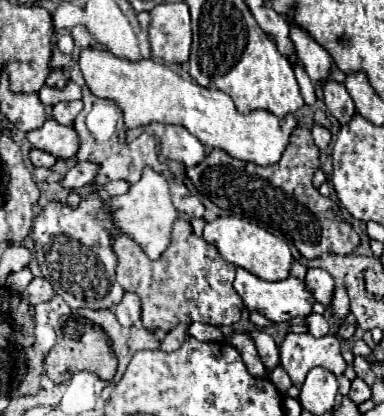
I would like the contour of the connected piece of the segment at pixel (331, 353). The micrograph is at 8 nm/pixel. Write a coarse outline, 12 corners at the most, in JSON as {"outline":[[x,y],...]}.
{"outline":[[286,334],[282,366],[300,388],[308,370],[346,370],[336,336]]}

